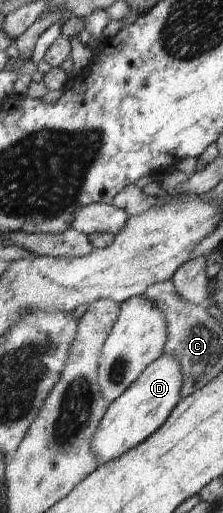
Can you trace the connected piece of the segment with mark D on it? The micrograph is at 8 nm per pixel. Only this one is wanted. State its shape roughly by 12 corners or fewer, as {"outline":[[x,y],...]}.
{"outline":[[162,354],[105,411],[98,464],[161,428],[181,399],[179,360]]}

